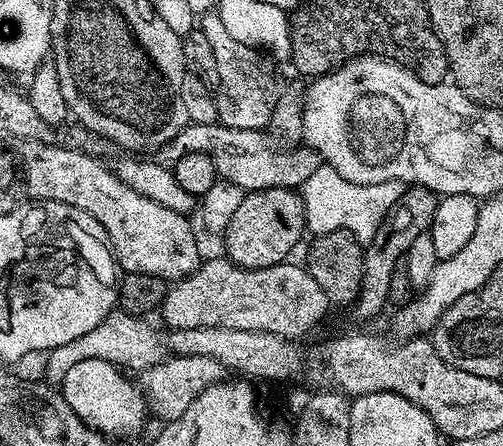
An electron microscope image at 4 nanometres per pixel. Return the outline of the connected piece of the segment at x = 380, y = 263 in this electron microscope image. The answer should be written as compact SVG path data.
M410 186L405 189L402 197L396 202L383 221L375 236L365 245L362 257L364 258L364 274L360 294L352 305L354 316L358 320L370 320L382 312L382 307L388 304L388 286L392 283L392 270L403 263L408 246L412 246L413 240L420 234L430 231L432 218L436 214L436 206L440 197L437 192Z

